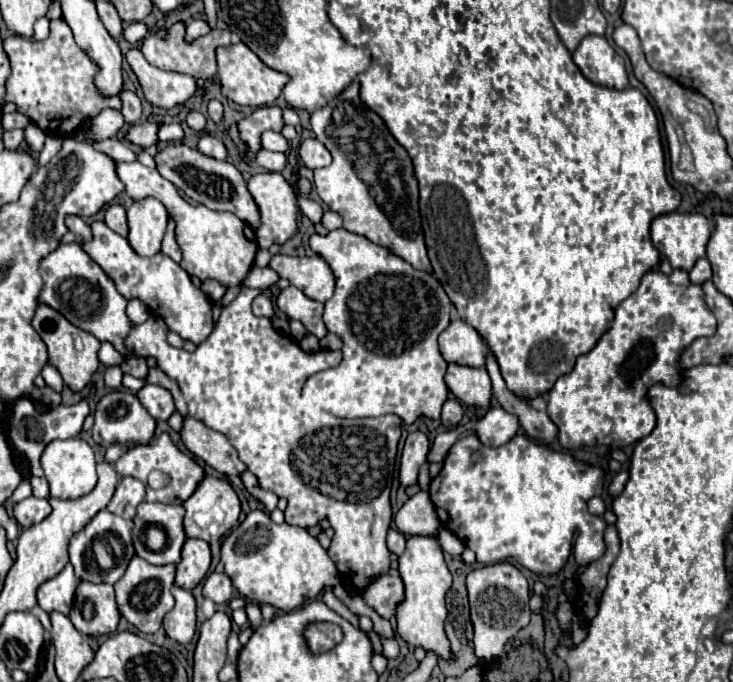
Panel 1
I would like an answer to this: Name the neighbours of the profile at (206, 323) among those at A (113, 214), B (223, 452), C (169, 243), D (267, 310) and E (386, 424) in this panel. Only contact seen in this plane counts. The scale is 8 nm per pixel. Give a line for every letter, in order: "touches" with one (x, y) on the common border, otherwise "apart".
A: touches (113, 230)
B: apart
C: touches (169, 257)
D: apart
E: touches (208, 335)

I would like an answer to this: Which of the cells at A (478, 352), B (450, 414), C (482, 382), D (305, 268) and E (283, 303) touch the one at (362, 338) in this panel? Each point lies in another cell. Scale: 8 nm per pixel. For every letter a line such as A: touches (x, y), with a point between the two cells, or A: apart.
A: touches (438, 345)
B: touches (442, 407)
C: touches (444, 377)
D: touches (331, 271)
E: touches (323, 320)

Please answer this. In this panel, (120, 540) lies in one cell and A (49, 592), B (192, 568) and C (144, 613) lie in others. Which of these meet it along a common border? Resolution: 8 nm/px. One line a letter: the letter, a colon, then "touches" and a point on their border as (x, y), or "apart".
A: touches (74, 571)
B: apart
C: touches (125, 570)

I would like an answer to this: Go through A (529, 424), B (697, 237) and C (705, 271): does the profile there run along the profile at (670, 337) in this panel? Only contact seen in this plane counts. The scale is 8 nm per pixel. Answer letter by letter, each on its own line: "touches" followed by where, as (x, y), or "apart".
A: touches (551, 419)
B: touches (681, 269)
C: touches (691, 281)

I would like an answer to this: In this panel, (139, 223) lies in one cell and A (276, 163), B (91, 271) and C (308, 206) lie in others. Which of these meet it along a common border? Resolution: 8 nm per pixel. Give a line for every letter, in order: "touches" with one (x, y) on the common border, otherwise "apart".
A: apart
B: apart
C: apart

